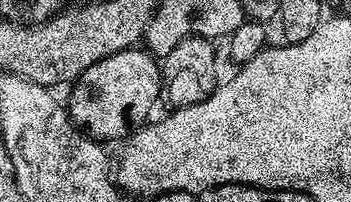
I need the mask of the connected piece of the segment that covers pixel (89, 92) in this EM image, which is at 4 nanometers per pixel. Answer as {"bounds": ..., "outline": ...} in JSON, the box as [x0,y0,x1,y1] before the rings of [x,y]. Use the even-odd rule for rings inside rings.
{"bounds":[66,48,162,143],"outline":[[[147,48],[123,49],[94,63],[94,67],[86,67],[70,92],[66,108],[76,128],[101,143],[109,143],[115,137],[123,138],[130,127],[139,127],[153,116],[152,108],[162,97],[162,65]]]}

